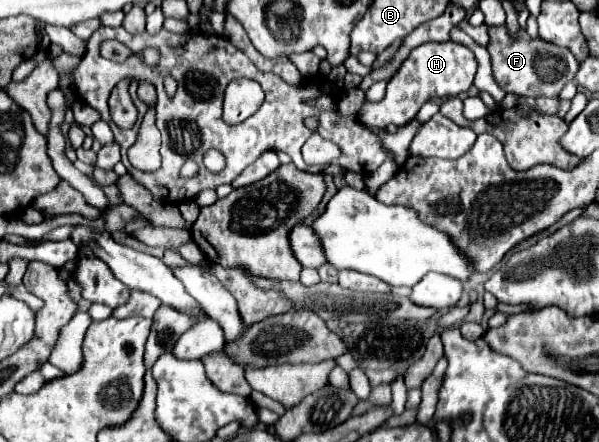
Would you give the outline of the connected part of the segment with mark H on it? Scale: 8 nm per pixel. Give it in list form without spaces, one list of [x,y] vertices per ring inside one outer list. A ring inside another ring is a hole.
[[[455,41],[423,43],[411,51],[411,55],[403,61],[399,71],[389,79],[383,101],[365,103],[357,117],[367,125],[377,125],[377,127],[385,127],[389,123],[397,127],[405,125],[417,115],[423,103],[437,97],[441,99],[441,97],[455,97],[459,93],[465,93],[473,85],[475,71],[477,71],[477,61],[469,47]]]

